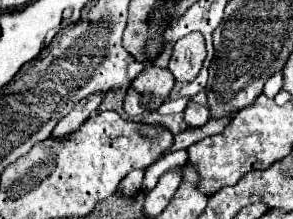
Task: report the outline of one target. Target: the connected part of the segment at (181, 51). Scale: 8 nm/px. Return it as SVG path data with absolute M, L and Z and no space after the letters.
M191 32L175 42L169 70L179 82L191 82L199 74L205 60L205 40L199 32Z

